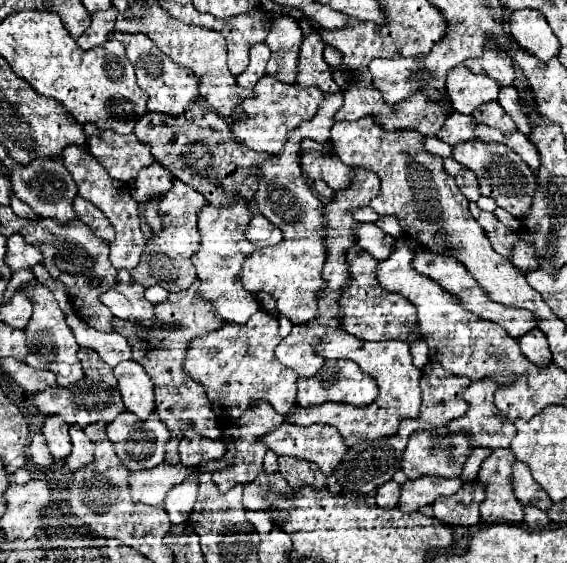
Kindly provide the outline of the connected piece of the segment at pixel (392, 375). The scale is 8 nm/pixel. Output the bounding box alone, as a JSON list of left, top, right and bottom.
[287,330,421,446]

